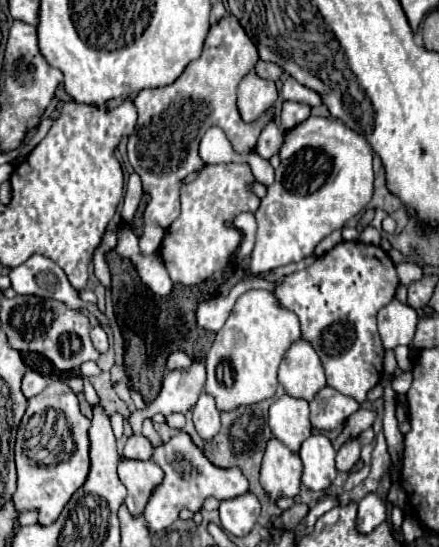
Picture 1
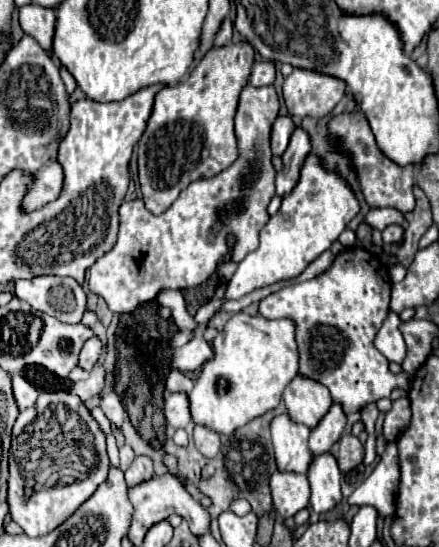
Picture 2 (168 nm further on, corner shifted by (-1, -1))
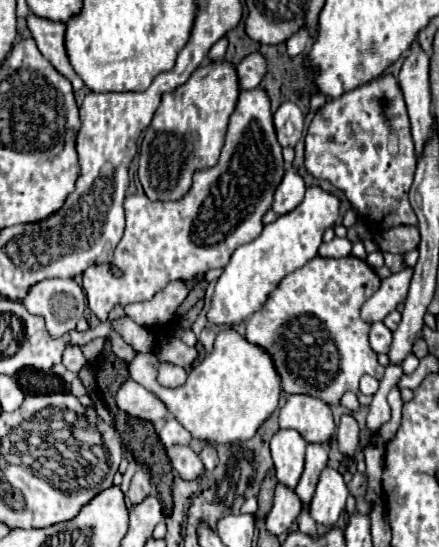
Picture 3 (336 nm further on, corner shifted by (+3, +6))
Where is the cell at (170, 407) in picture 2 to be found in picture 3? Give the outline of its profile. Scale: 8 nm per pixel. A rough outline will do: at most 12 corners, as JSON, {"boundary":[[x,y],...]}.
{"boundary":[[126,380],[116,404],[126,414],[162,422],[164,402],[134,380]]}

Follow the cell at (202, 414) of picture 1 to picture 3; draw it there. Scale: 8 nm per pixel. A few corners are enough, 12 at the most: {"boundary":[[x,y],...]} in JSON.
{"boundary":[[204,442],[200,458],[208,470],[218,464],[214,446]]}

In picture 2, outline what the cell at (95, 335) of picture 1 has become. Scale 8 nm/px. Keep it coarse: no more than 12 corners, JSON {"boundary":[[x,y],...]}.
{"boundary":[[88,339],[80,351],[78,367],[90,371],[100,359],[102,343]]}

